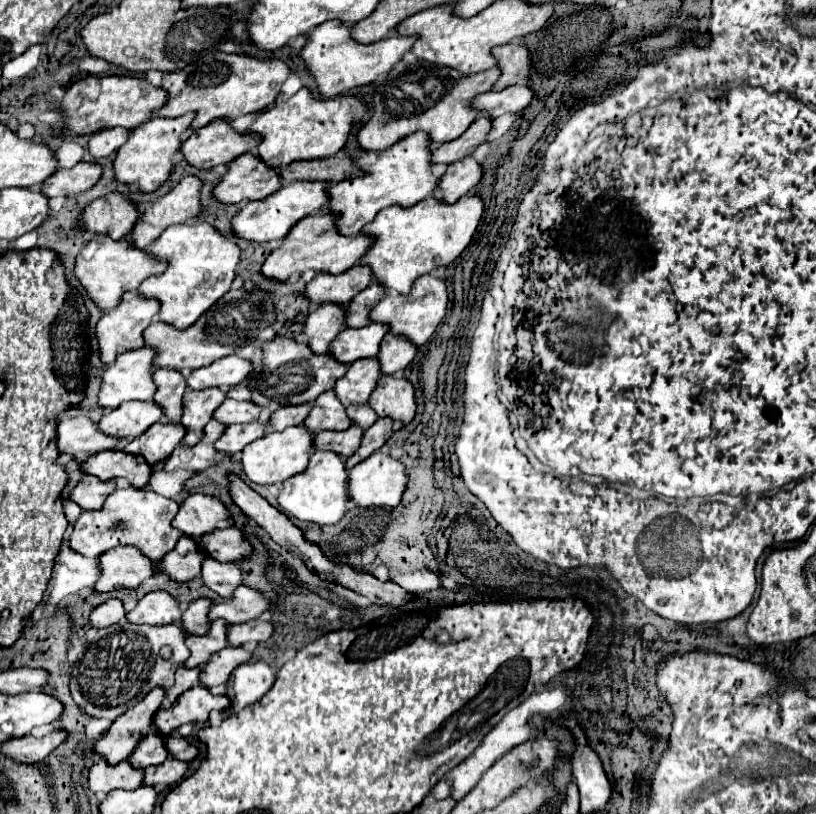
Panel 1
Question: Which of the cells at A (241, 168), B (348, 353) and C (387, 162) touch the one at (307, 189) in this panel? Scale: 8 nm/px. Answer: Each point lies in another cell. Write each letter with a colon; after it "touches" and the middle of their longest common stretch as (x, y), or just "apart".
A: touches (268, 195)
B: apart
C: touches (327, 196)

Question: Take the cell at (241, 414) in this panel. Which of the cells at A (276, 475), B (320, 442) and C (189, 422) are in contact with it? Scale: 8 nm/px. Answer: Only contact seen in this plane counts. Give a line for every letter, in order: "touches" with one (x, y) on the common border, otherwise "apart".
A: apart
B: apart
C: touches (217, 406)

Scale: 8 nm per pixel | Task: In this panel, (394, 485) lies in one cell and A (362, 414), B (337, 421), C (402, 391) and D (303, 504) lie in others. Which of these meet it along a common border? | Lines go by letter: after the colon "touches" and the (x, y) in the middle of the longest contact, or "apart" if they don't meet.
A: apart
B: apart
C: apart
D: touches (347, 487)

